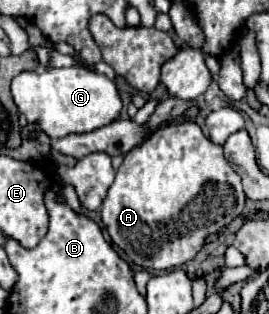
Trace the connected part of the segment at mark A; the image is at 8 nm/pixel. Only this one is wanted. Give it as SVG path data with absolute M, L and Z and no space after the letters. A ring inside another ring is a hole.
M178 122L178 124L166 124L166 126L160 128L148 142L144 142L142 146L136 146L130 154L124 156L124 162L122 162L122 166L120 166L118 172L116 172L116 180L114 180L114 184L110 186L108 196L106 196L104 204L102 204L102 222L104 222L104 226L106 226L106 230L108 230L110 238L112 238L112 242L114 242L116 246L120 246L122 250L126 250L128 258L130 258L136 266L142 266L142 268L146 268L146 270L168 270L168 268L176 268L176 266L192 260L192 258L200 252L202 240L204 240L210 232L216 232L218 228L230 224L234 218L238 218L238 216L242 214L242 210L244 210L242 182L240 182L240 176L238 176L238 174L230 168L230 164L226 162L222 146L218 146L218 144L214 144L210 138L206 138L206 136L202 134L202 130L200 130L198 124L194 124L194 122ZM200 190L202 190L202 202L190 202L190 200L194 200L194 198L200 194Z

